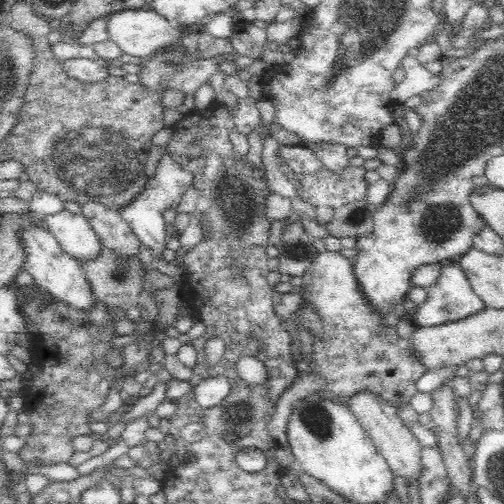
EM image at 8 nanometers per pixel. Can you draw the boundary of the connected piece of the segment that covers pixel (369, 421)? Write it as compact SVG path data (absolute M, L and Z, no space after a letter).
M368 391L353 394L349 400L349 409L370 435L377 451L386 459L394 477L405 479L409 489L410 481L420 480L422 463L420 461L421 443L412 434L412 431L402 422L397 415L396 407L390 405L384 398Z

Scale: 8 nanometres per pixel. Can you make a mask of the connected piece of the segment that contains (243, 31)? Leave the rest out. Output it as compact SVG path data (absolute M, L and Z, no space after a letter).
M249 23L244 27L236 27L230 36L234 49L247 58L261 60L266 50L267 35L264 26L258 23Z

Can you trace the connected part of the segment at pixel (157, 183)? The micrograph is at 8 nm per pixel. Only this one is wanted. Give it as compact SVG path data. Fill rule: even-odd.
M164 152L157 164L154 177L150 177L144 185L144 190L136 200L120 210L120 217L131 227L133 234L139 239L142 246L146 246L155 258L162 258L166 248L167 233L163 212L178 203L182 194L188 190L193 181L193 174L184 170L167 152Z

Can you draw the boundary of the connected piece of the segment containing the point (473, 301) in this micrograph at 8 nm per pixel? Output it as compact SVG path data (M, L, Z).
M457 260L443 263L440 276L426 290L426 300L419 304L418 310L412 317L414 318L414 324L419 327L432 327L456 322L455 320L467 318L467 316L476 314L486 307L483 300L473 291L468 278L462 271L462 265Z

